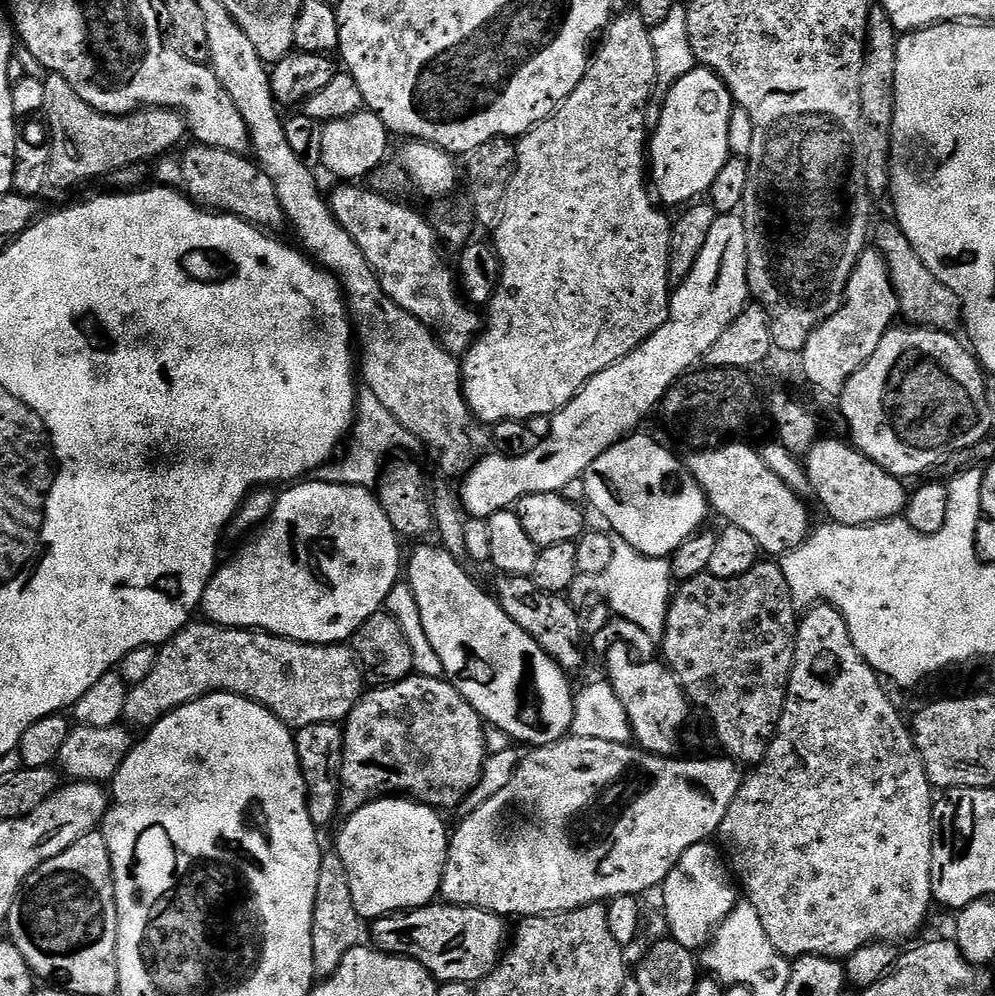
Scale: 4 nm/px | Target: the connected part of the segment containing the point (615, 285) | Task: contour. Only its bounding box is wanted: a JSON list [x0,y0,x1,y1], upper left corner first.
[460,11,672,426]

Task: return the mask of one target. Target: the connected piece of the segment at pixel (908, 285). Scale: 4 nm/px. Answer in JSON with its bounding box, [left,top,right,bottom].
[874,218,962,330]

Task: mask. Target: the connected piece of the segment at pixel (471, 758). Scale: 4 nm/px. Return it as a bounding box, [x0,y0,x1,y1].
[339,676,490,817]

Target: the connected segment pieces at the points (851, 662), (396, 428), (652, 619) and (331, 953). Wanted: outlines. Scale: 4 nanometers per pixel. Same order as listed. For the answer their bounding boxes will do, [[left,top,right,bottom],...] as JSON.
[[718,602,934,961],[313,389,421,489],[568,535,674,639],[312,854,362,977]]

